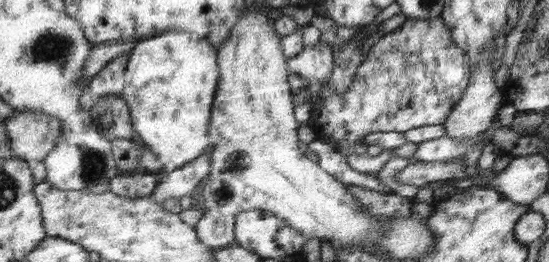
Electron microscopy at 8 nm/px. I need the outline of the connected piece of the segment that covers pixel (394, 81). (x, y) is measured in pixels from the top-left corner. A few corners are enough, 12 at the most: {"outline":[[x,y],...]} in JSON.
{"outline":[[441,16],[383,35],[339,95],[316,137],[442,125],[469,65]]}

